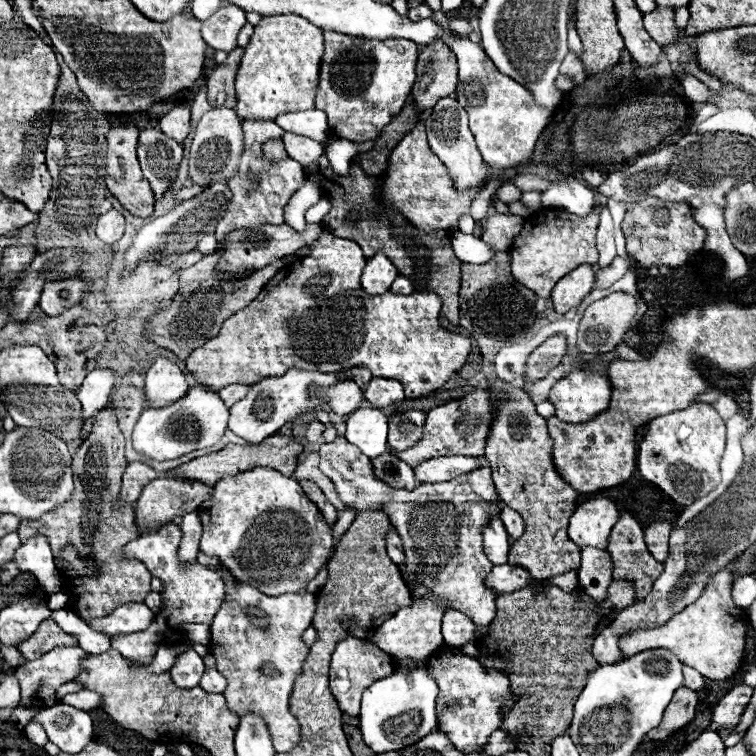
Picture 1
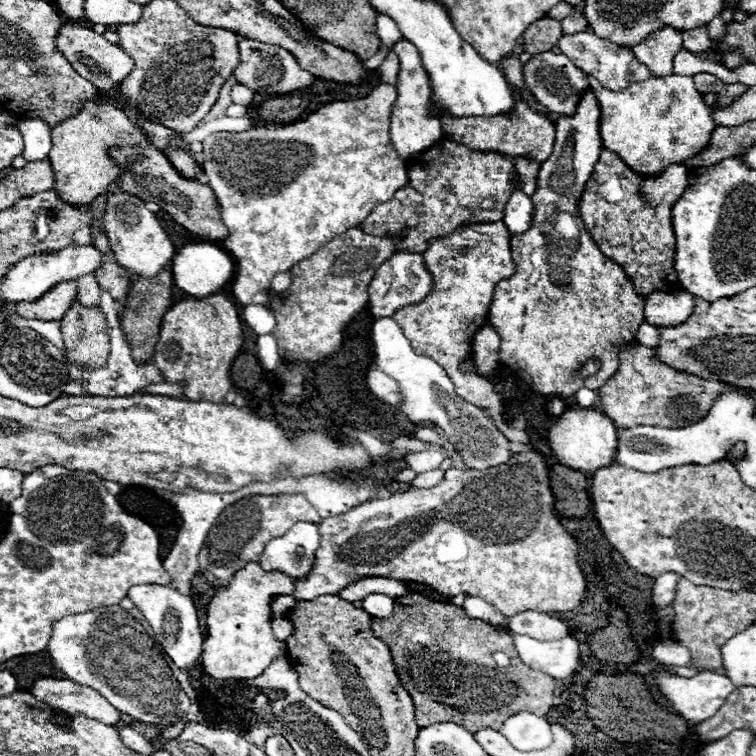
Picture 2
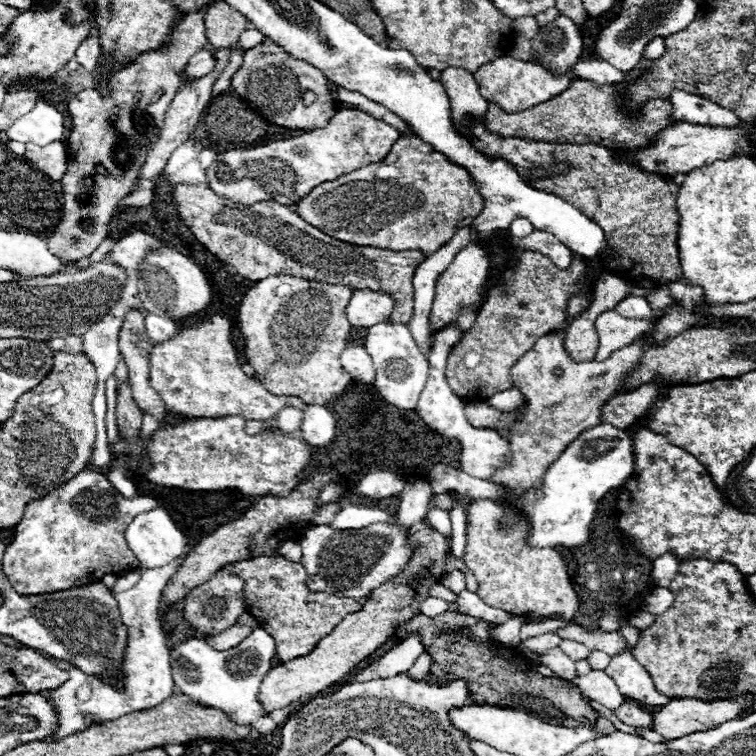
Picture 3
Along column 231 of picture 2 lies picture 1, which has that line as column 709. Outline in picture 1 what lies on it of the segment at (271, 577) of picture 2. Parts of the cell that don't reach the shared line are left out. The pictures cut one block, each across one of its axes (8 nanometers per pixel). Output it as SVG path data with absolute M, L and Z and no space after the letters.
M730 562L726 568L722 568L706 586L704 594L686 610L676 614L670 622L666 622L662 628L652 630L638 630L628 636L622 636L620 648L624 658L644 652L648 648L664 648L670 652L676 652L676 658L682 660L682 664L698 670L704 678L710 680L724 680L730 678L742 660L744 652L744 636L746 636L746 612L742 608L736 608L732 602L732 566Z

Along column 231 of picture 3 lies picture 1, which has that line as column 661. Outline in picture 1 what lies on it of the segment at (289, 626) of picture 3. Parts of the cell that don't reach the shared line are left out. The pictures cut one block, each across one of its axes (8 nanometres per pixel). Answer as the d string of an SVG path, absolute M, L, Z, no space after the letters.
M622 512L616 526L612 528L612 534L610 534L610 540L608 540L608 548L606 548L612 556L612 562L614 562L614 580L628 580L634 584L636 588L636 600L644 600L648 596L648 592L652 590L652 584L654 580L662 574L664 570L664 564L656 562L646 544L644 544L644 530L642 526L636 522L636 518L630 514L630 512Z

